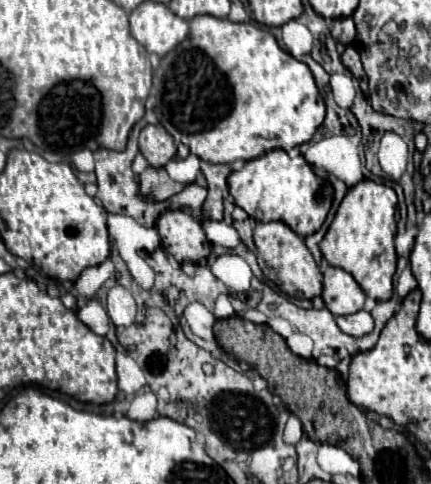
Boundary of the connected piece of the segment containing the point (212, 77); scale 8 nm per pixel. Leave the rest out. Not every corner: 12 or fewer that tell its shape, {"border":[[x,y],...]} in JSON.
{"border":[[194,16],[166,72],[206,162],[310,142],[310,68],[254,24]]}

